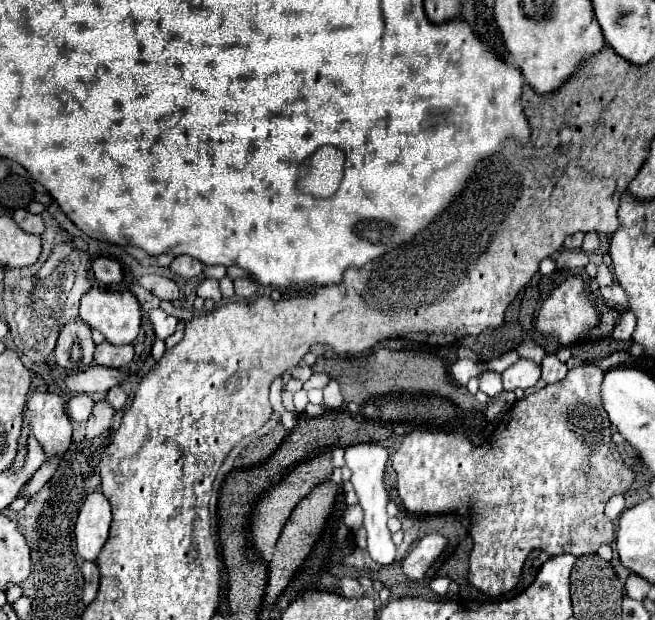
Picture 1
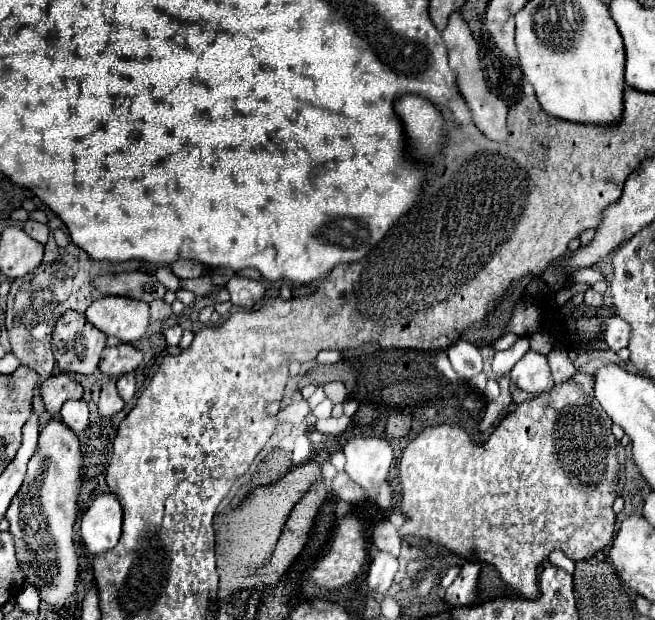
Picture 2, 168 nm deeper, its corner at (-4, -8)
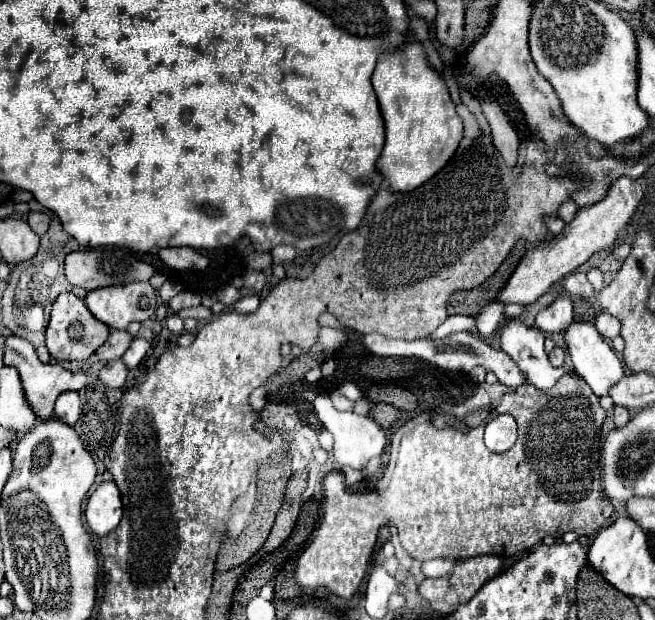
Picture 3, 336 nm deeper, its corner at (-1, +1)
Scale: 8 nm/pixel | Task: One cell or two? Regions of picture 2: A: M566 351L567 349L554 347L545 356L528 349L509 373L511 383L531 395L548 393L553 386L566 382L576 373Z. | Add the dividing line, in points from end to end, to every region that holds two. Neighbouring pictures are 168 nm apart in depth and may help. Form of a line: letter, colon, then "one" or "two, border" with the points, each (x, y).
A: two, border (547, 356), (546, 361), (551, 378), (555, 384)

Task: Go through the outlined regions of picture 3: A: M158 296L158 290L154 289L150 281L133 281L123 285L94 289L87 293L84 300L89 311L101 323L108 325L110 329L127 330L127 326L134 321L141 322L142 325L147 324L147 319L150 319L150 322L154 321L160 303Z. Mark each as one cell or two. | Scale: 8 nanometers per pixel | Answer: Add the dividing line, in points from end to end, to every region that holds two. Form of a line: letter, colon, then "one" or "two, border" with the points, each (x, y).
A: one

